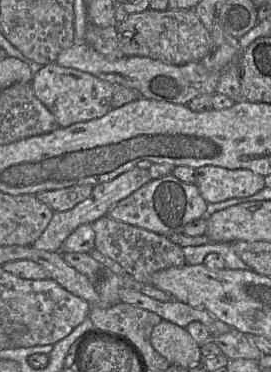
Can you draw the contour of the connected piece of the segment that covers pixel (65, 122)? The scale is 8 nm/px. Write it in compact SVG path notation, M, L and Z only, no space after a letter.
M56 63L43 65L33 75L32 89L36 98L54 115L60 127L68 127L104 116L111 108L115 86L96 76Z

